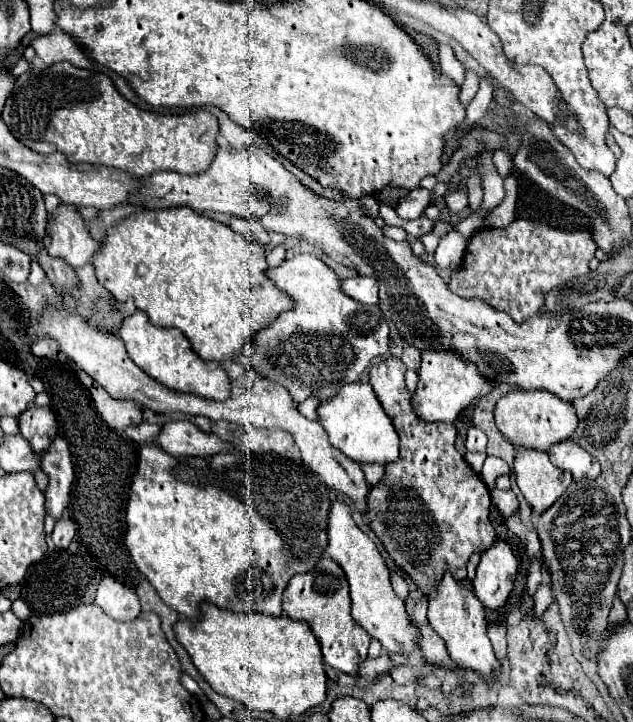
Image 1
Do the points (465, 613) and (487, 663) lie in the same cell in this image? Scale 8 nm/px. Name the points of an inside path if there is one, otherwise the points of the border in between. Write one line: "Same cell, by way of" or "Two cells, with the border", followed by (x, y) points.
Same cell, by way of (486, 663)

